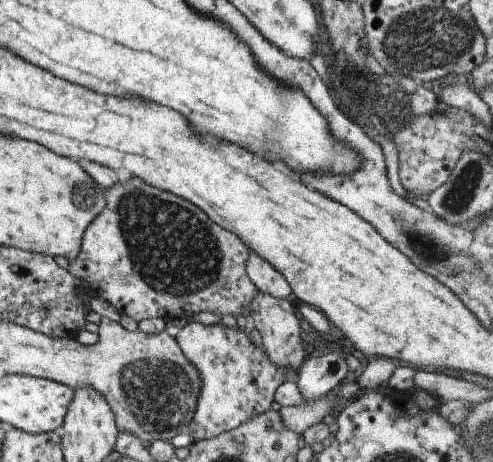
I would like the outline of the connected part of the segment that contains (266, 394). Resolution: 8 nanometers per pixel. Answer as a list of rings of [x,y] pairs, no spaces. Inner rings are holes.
[[[191,322],[181,327],[174,339],[201,379],[195,412],[185,430],[192,441],[211,439],[270,409],[273,393],[283,383],[286,369],[273,365],[262,346],[253,345],[248,329],[229,329],[221,322],[215,325]]]

